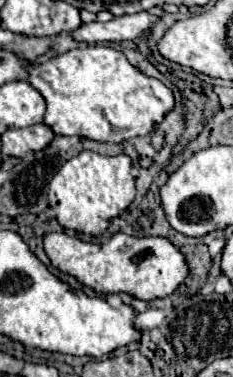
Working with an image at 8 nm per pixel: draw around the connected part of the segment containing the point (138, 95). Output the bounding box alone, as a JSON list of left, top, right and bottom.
[27,47,173,143]

